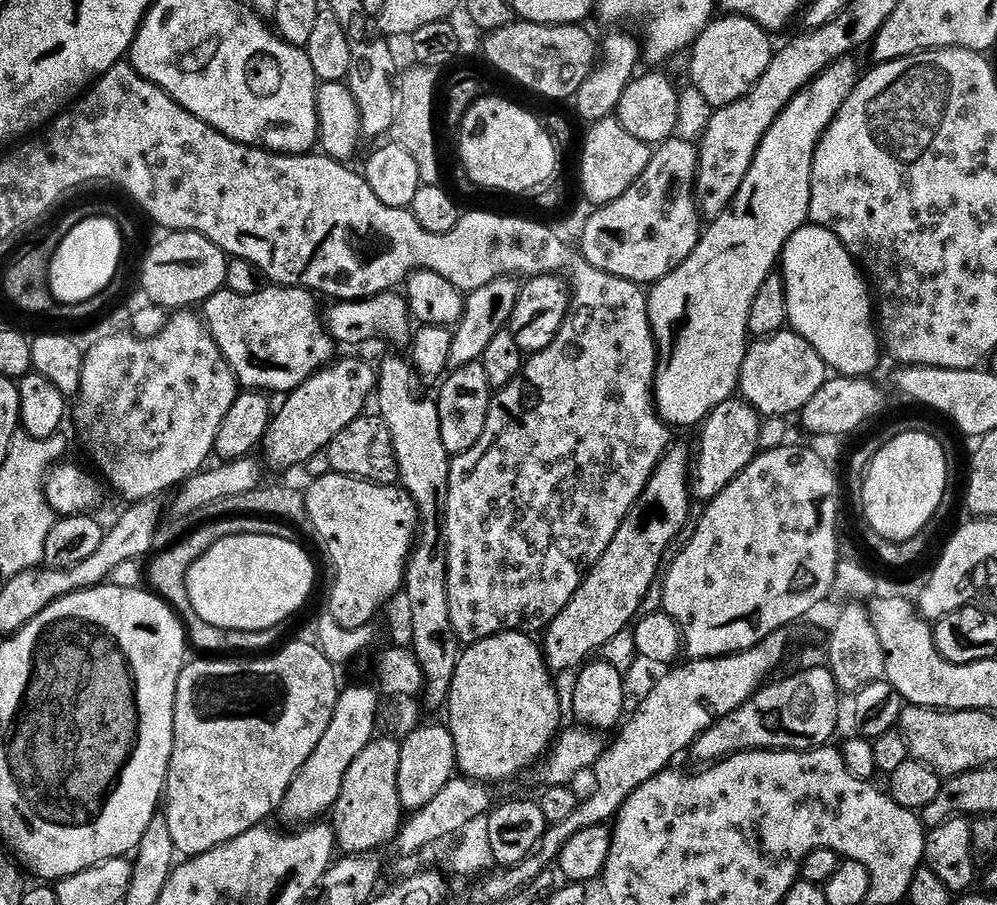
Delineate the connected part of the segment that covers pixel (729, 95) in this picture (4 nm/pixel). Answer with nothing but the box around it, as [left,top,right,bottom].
[690,14,774,109]

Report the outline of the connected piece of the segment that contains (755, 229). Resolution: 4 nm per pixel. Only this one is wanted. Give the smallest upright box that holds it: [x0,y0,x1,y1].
[648,58,858,426]

